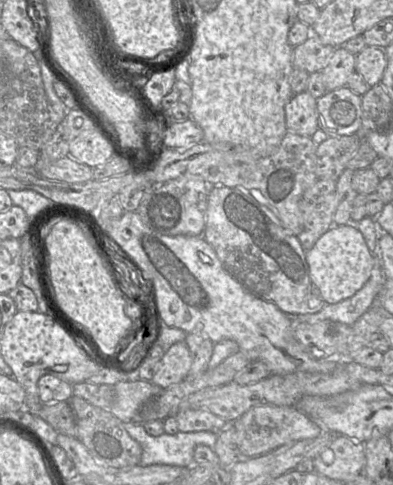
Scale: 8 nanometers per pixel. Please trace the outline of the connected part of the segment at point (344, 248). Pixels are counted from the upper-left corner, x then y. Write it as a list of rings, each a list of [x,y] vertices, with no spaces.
[[[333,225],[306,252],[310,279],[327,304],[335,304],[352,297],[371,276],[374,256],[362,233],[352,225]]]

